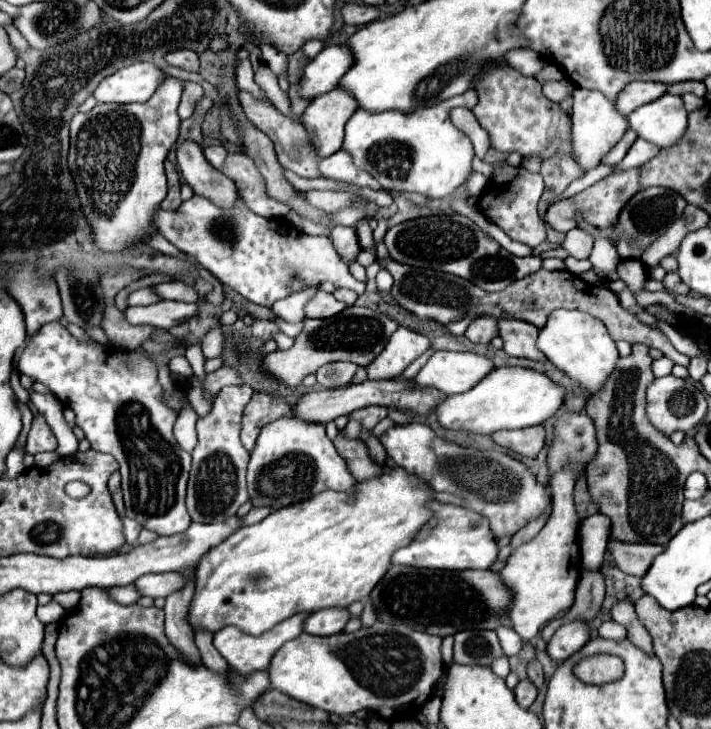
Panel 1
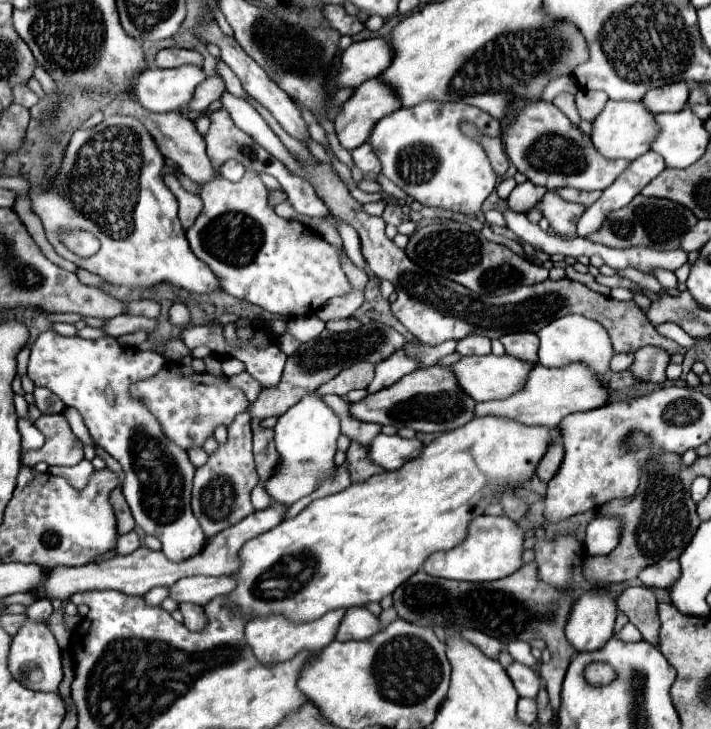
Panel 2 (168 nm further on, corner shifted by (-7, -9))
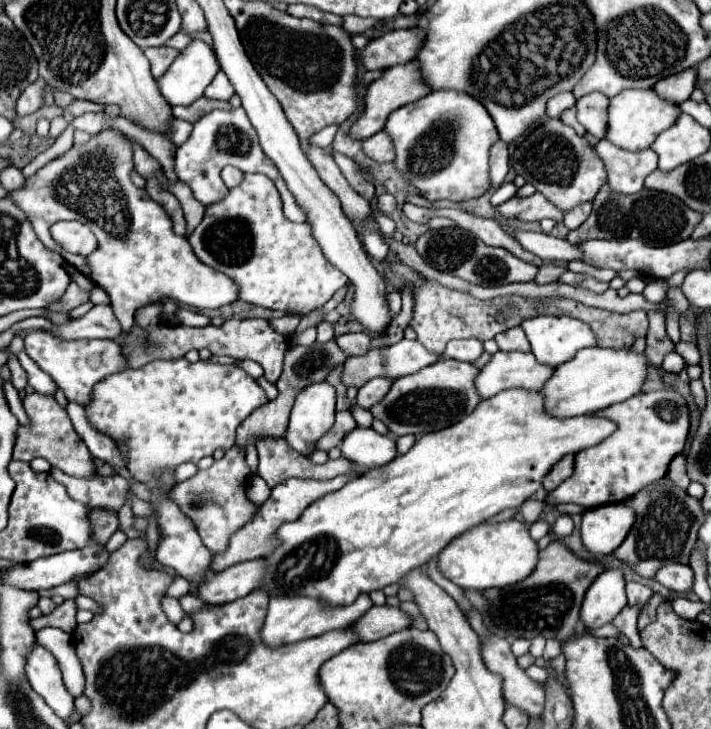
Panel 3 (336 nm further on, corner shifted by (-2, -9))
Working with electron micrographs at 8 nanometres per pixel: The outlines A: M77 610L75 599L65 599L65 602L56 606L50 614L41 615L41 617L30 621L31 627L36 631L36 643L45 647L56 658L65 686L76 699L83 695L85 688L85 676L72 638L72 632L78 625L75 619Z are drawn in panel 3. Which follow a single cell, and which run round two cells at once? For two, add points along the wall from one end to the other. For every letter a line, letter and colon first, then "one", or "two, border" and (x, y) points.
A: two, border (36, 631), (43, 627), (53, 626), (71, 634)

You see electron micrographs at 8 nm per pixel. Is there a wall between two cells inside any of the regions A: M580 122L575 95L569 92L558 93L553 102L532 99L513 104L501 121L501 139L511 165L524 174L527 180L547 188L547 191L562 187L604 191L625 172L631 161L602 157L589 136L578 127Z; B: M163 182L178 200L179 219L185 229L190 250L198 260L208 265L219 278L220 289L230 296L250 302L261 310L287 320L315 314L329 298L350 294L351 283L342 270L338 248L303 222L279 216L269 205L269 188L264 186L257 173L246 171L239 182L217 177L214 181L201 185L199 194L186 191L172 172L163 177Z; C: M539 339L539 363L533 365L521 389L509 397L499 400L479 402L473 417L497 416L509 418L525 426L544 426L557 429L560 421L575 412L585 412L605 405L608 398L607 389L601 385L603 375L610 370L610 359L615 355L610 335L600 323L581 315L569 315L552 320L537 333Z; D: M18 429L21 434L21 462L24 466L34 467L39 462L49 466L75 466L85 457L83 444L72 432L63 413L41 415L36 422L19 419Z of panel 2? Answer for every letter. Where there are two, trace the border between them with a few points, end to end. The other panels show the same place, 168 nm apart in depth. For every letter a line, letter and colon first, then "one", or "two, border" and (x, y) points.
A: two, border (552, 103), (565, 115), (577, 125)
B: two, border (199, 194), (202, 202), (201, 209), (195, 220), (185, 230)
C: two, border (539, 363), (546, 367), (563, 366), (572, 362), (583, 363), (600, 378)
D: two, border (33, 423), (44, 436), (44, 442), (40, 448), (25, 451), (22, 454)

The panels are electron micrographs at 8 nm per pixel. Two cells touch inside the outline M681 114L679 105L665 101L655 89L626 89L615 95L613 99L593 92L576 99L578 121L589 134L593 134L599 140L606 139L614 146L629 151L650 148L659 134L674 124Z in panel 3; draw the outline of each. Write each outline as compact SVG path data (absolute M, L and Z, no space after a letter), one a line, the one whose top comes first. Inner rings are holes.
M655 89L622 90L610 99L606 141L629 151L648 149L659 134L674 124L681 114L679 105L665 101Z
M598 92L576 99L578 121L589 134L593 134L599 140L606 139L609 104L610 99Z

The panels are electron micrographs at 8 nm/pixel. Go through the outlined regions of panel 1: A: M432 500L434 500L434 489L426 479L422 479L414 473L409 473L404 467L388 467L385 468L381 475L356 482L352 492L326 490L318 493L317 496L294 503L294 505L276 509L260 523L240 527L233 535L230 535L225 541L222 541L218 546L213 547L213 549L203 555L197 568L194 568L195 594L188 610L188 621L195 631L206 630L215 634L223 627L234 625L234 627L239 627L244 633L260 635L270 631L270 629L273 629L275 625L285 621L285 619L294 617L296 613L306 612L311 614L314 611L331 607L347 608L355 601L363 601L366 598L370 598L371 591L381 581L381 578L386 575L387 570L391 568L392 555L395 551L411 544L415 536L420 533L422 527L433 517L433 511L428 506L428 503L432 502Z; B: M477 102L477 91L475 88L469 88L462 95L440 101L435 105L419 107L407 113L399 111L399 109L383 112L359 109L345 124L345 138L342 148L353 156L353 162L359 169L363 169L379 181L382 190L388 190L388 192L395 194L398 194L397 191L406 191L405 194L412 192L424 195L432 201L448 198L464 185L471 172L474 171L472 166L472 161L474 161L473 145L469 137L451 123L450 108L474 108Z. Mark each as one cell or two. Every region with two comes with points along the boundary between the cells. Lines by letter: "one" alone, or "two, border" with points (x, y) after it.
A: one
B: one

